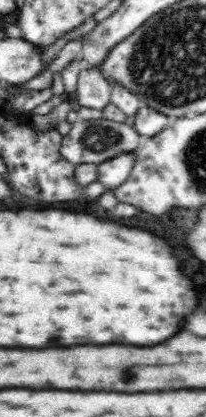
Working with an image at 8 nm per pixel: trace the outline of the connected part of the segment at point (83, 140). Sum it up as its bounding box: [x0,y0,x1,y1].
[60,118,139,164]

